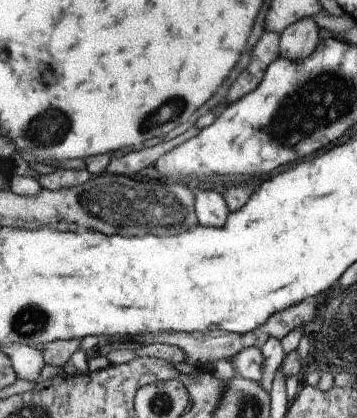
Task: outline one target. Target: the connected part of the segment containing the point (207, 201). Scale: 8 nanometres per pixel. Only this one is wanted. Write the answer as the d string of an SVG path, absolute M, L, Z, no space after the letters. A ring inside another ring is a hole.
M199 192L197 194L197 214L201 220L201 226L207 228L225 228L227 218L233 210L229 210L229 202L225 196L217 192Z

